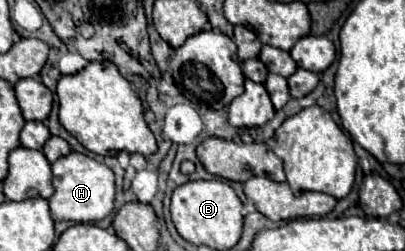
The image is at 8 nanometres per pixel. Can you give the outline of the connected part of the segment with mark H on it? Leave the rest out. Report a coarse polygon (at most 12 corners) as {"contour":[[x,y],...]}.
{"contour":[[69,152],[51,164],[51,218],[97,222],[113,212],[105,164]]}

